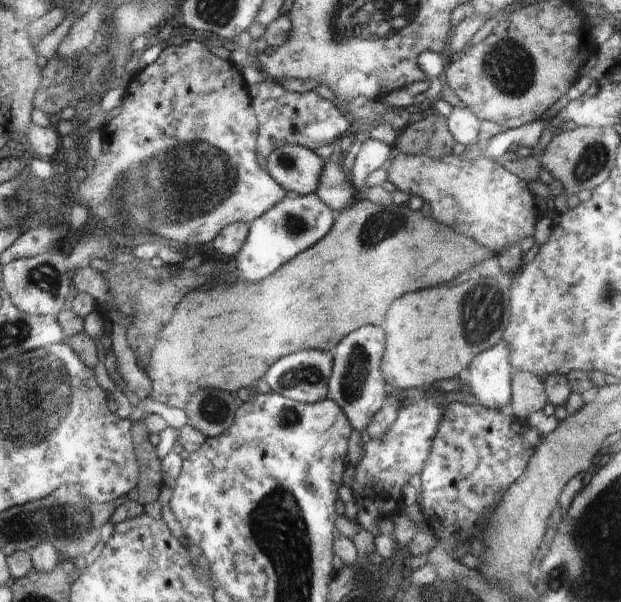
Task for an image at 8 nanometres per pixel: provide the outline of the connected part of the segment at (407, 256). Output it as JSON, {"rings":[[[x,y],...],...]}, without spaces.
{"rings":[[[356,196],[347,209],[344,209],[341,213],[335,215],[333,227],[329,230],[329,234],[325,238],[321,238],[315,246],[309,248],[309,252],[301,252],[299,256],[295,256],[291,262],[283,264],[273,276],[269,276],[269,280],[261,280],[261,282],[235,282],[233,286],[229,288],[215,288],[215,290],[195,290],[193,294],[185,296],[185,300],[180,302],[177,306],[177,314],[173,314],[173,320],[169,326],[163,326],[163,331],[158,335],[158,342],[155,342],[155,349],[151,350],[150,362],[148,364],[148,370],[145,373],[148,374],[148,378],[152,383],[152,395],[154,400],[160,401],[167,406],[176,407],[180,410],[184,410],[189,403],[189,396],[195,395],[197,390],[205,388],[221,388],[221,390],[227,390],[227,392],[233,392],[233,390],[239,390],[239,388],[245,388],[249,384],[253,384],[257,378],[261,378],[267,368],[279,360],[279,356],[285,356],[285,354],[291,354],[291,352],[297,352],[297,350],[303,350],[303,348],[319,348],[319,350],[329,350],[331,346],[335,346],[337,342],[341,342],[341,338],[345,338],[349,332],[353,332],[355,328],[363,326],[363,324],[383,324],[385,320],[385,314],[387,314],[387,308],[389,304],[399,298],[401,294],[405,292],[413,292],[413,290],[419,290],[419,288],[429,288],[429,286],[435,286],[435,284],[443,284],[443,282],[451,282],[451,278],[459,276],[461,272],[467,272],[473,264],[481,262],[484,259],[491,259],[495,250],[483,248],[475,240],[463,236],[463,234],[457,234],[451,226],[447,224],[439,224],[435,222],[435,218],[427,218],[427,214],[423,212],[413,212],[409,206],[397,206],[397,204],[381,205],[372,203],[366,199]]]}

